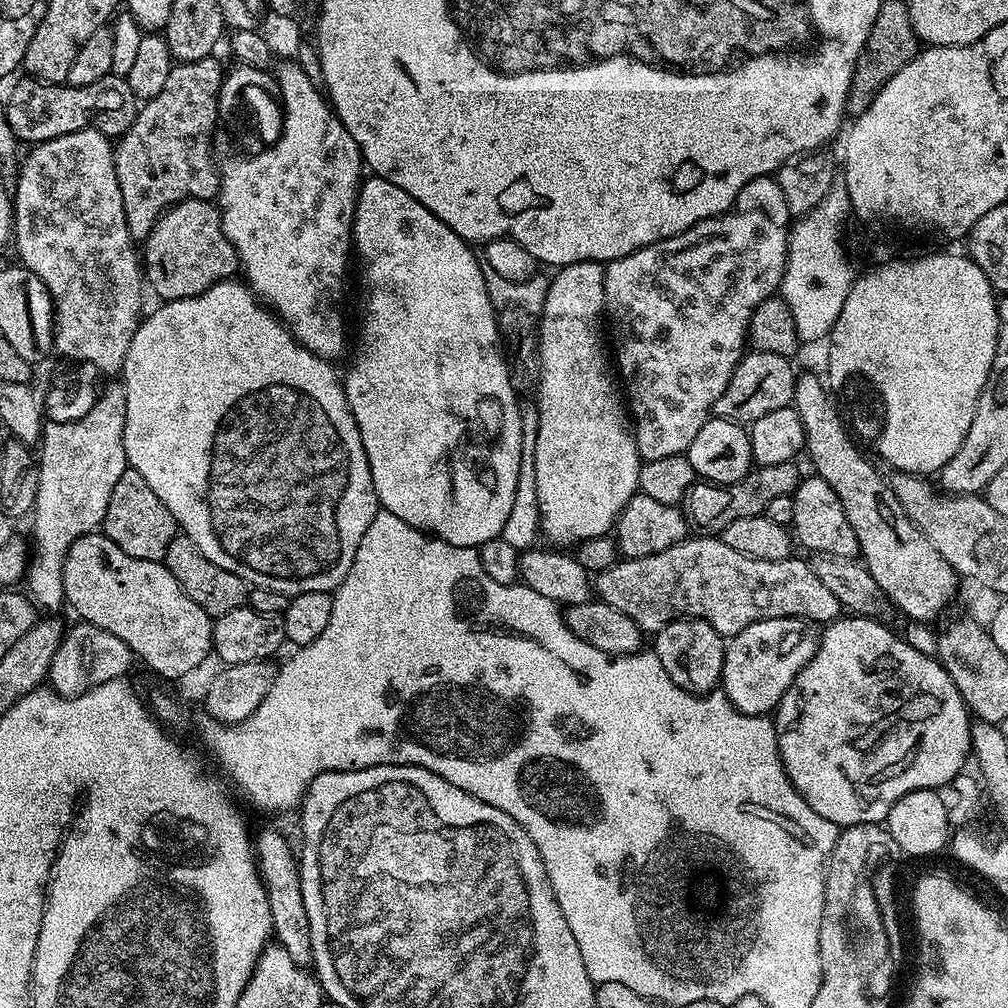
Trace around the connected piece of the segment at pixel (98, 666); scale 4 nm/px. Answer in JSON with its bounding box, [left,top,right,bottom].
[46,622,134,696]

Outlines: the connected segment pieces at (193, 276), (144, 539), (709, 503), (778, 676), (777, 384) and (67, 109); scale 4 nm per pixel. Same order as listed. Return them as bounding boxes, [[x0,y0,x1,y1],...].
[[142,200,241,301],[102,467,178,561],[682,463,802,534],[719,618,820,716],[712,351,798,426],[2,75,141,146]]

